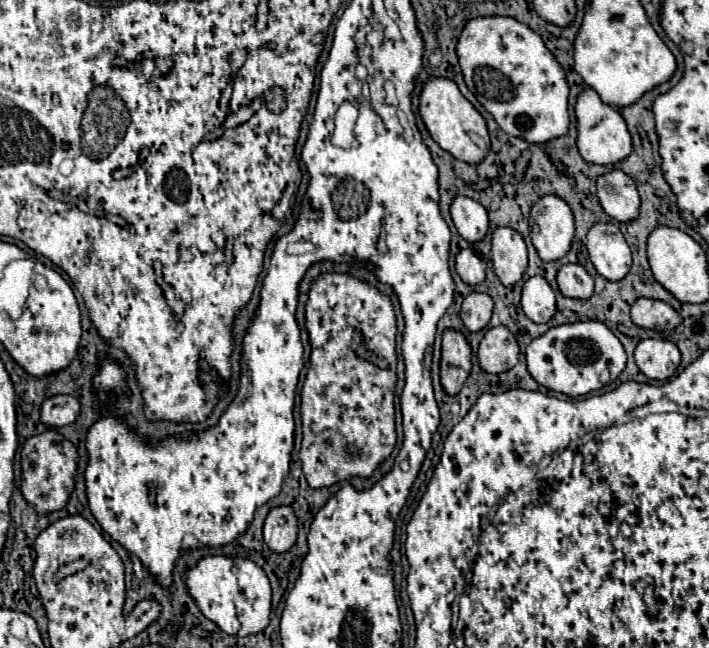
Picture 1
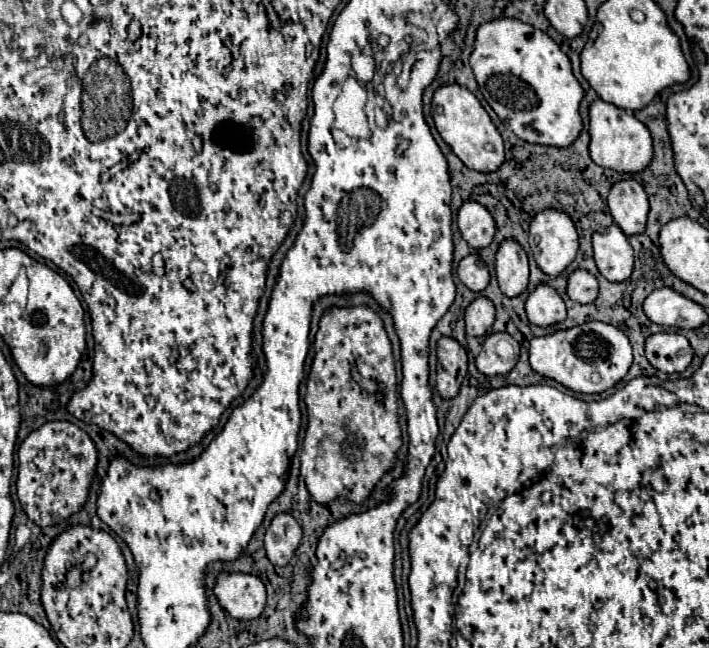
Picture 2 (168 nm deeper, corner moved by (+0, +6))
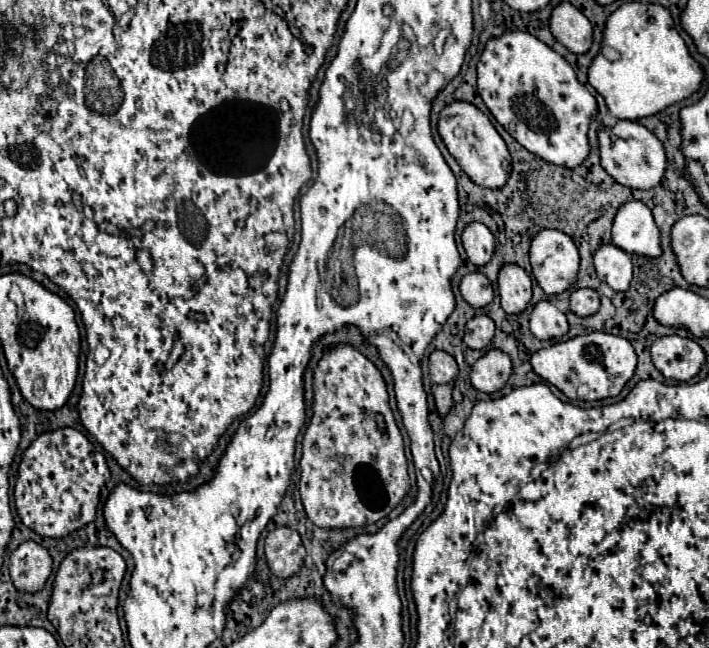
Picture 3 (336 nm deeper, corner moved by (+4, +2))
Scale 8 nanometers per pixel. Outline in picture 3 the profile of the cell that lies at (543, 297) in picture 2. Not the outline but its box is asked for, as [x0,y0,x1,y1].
[529,301,569,341]

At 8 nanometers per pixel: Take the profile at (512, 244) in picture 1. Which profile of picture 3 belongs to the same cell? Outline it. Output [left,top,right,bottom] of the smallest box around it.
[499,265,531,313]

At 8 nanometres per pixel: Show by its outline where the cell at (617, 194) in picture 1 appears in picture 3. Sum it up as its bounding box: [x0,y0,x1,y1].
[611,201,661,257]

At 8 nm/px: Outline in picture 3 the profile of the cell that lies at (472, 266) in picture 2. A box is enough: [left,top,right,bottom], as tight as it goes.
[461,273,495,309]

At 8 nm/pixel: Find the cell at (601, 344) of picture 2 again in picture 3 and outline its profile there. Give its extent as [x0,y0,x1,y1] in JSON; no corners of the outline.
[531,331,637,401]

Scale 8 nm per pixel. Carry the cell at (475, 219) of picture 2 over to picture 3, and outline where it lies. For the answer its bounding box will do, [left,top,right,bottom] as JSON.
[461,223,495,267]

